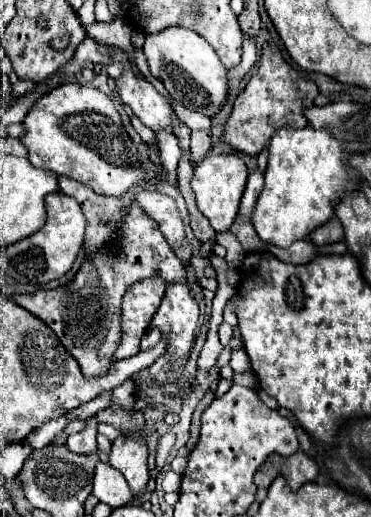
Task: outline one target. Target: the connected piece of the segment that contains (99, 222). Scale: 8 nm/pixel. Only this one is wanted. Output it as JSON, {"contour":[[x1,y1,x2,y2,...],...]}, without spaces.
{"contour":[[58,176,58,186,64,194,74,196,86,216,86,256,104,246,104,242,116,238,116,226,130,208,130,202,96,194,90,186,74,182,66,176]]}

